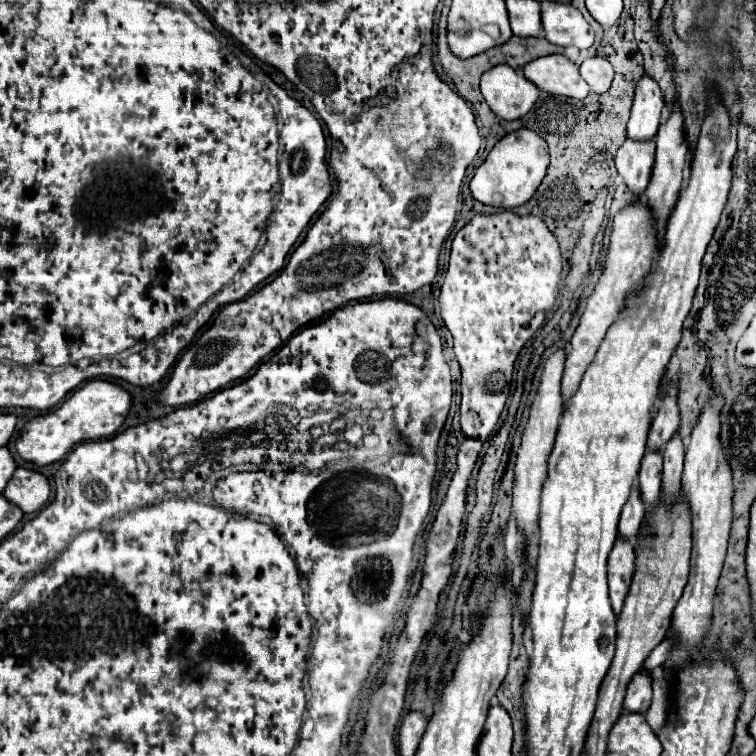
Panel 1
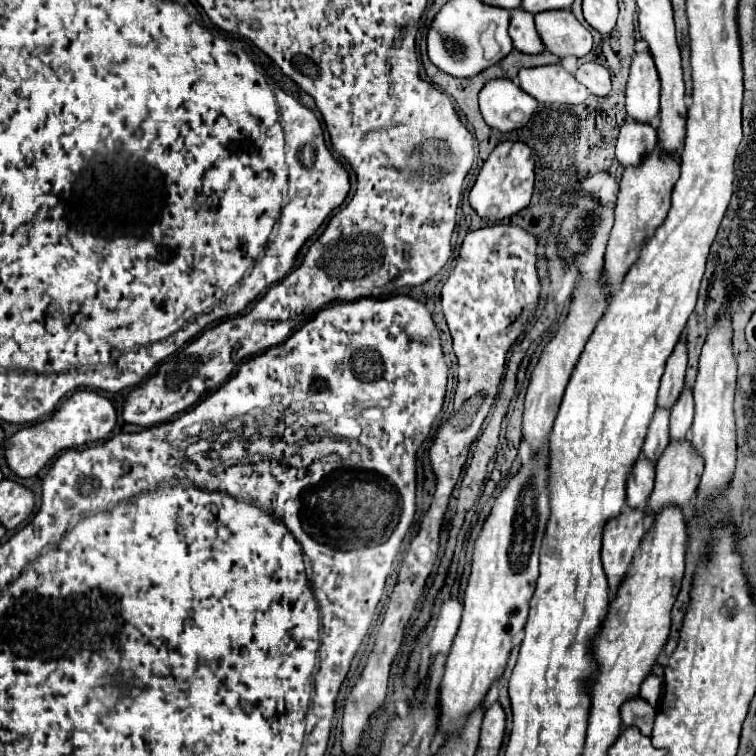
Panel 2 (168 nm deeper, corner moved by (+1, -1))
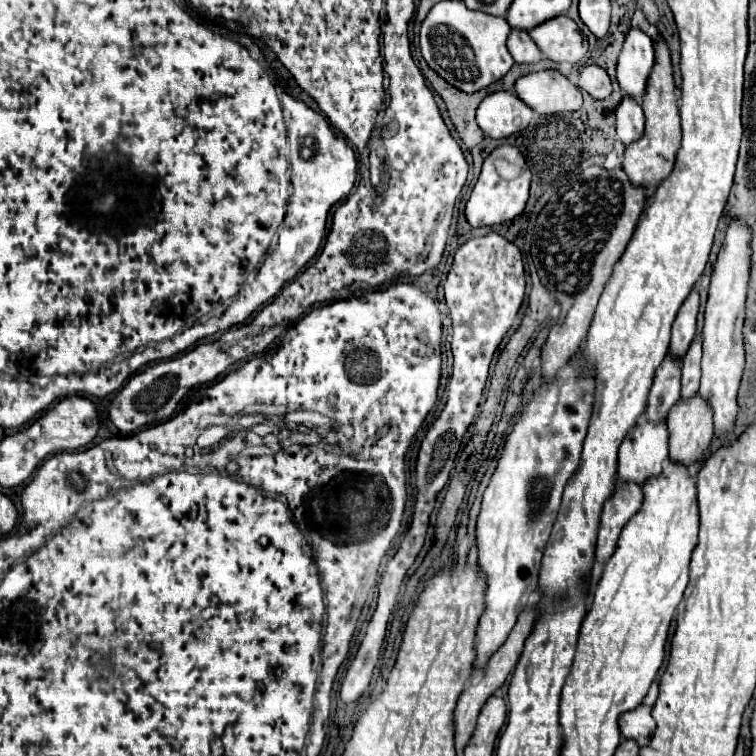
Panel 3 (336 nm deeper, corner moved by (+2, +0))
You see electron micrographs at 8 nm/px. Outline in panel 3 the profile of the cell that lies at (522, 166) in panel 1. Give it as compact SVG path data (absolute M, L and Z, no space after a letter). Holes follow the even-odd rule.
M500 145L496 147L484 161L482 165L482 173L480 173L480 179L476 181L474 189L472 189L472 195L466 203L466 219L472 227L484 227L484 225L498 225L498 223L504 223L504 221L510 221L514 217L518 217L524 207L526 207L526 201L528 201L528 191L530 191L530 171L526 167L526 161L522 157L522 153L512 147L512 145ZM498 159L506 161L508 165L516 167L516 169L522 169L522 173L514 179L508 179L508 177L502 177L498 173Z

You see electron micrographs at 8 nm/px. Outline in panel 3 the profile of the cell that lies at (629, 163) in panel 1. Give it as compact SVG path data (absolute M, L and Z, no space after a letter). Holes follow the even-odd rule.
M622 99L616 111L616 139L626 147L644 135L644 111L634 99Z

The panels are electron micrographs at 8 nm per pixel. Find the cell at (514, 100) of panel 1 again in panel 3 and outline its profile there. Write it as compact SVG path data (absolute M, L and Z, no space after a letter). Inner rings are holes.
M494 91L486 95L476 111L480 129L492 139L502 139L528 127L534 111L510 91Z

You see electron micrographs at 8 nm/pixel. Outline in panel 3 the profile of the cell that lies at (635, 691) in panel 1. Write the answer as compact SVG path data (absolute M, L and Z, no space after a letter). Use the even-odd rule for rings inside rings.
M640 705L632 711L626 711L620 715L620 731L626 739L638 741L638 745L648 745L654 731L656 731L656 721L652 717L652 707Z

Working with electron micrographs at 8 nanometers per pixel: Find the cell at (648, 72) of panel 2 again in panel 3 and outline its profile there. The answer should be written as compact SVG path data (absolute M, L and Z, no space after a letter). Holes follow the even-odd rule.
M630 29L624 41L624 49L618 59L616 79L624 95L640 101L646 93L646 83L654 67L654 45L650 35L640 29Z

